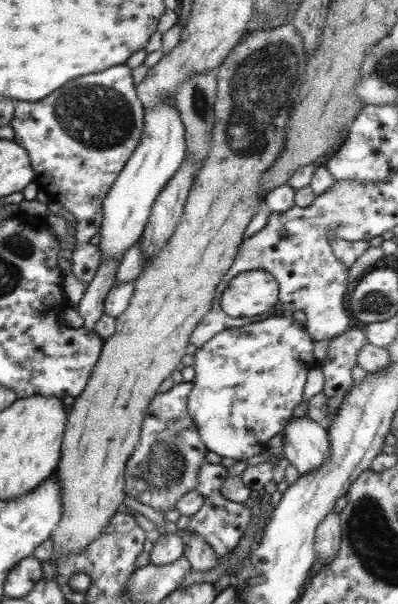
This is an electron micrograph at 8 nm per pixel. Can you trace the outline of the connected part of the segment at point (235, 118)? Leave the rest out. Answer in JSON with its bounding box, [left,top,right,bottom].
[41,23,306,580]

